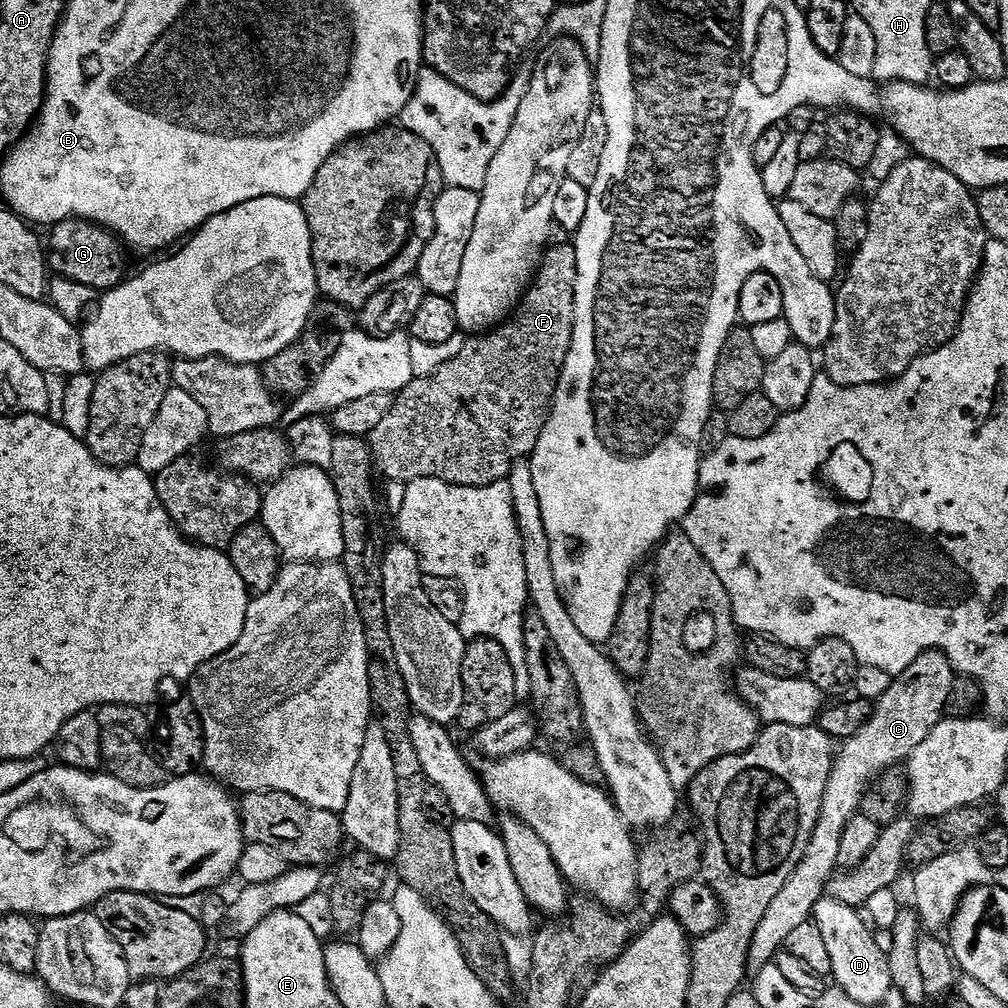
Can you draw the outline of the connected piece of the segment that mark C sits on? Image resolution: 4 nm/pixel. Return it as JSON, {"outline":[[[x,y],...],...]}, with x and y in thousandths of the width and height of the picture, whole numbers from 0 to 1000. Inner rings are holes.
{"outline":[[[917,647],[899,665],[886,674],[883,685],[868,695],[863,716],[851,724],[841,734],[836,735],[825,759],[825,767],[819,776],[819,788],[815,792],[815,804],[804,839],[796,847],[796,855],[784,867],[784,875],[776,879],[768,895],[760,902],[752,923],[748,925],[748,935],[744,937],[742,963],[749,966],[761,956],[767,955],[779,943],[786,924],[801,913],[807,912],[813,893],[818,892],[821,876],[830,868],[831,839],[835,839],[835,827],[839,819],[853,806],[853,797],[862,781],[887,761],[896,759],[901,751],[919,736],[919,732],[938,713],[938,692],[942,692],[942,681],[950,674],[950,668],[937,647]]]}

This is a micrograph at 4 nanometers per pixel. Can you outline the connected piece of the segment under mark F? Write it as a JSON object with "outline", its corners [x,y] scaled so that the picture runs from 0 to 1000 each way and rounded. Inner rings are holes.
{"outline":[[[570,241],[548,242],[541,249],[516,305],[503,319],[487,329],[461,336],[454,355],[446,355],[431,371],[412,374],[395,390],[387,411],[375,419],[367,434],[372,463],[378,473],[382,472],[382,477],[435,474],[459,484],[481,484],[501,479],[508,463],[527,453],[544,418],[556,368],[565,351],[572,280]]]}

